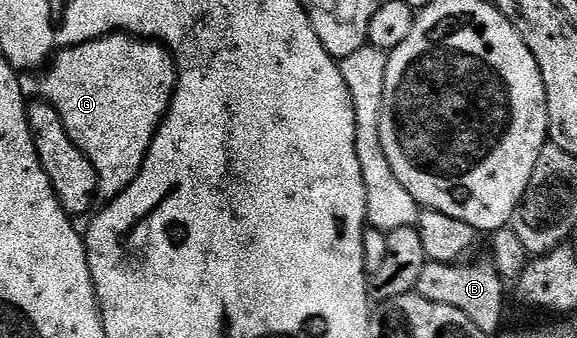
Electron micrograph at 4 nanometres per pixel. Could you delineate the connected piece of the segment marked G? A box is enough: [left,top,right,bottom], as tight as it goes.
[26,33,177,203]

